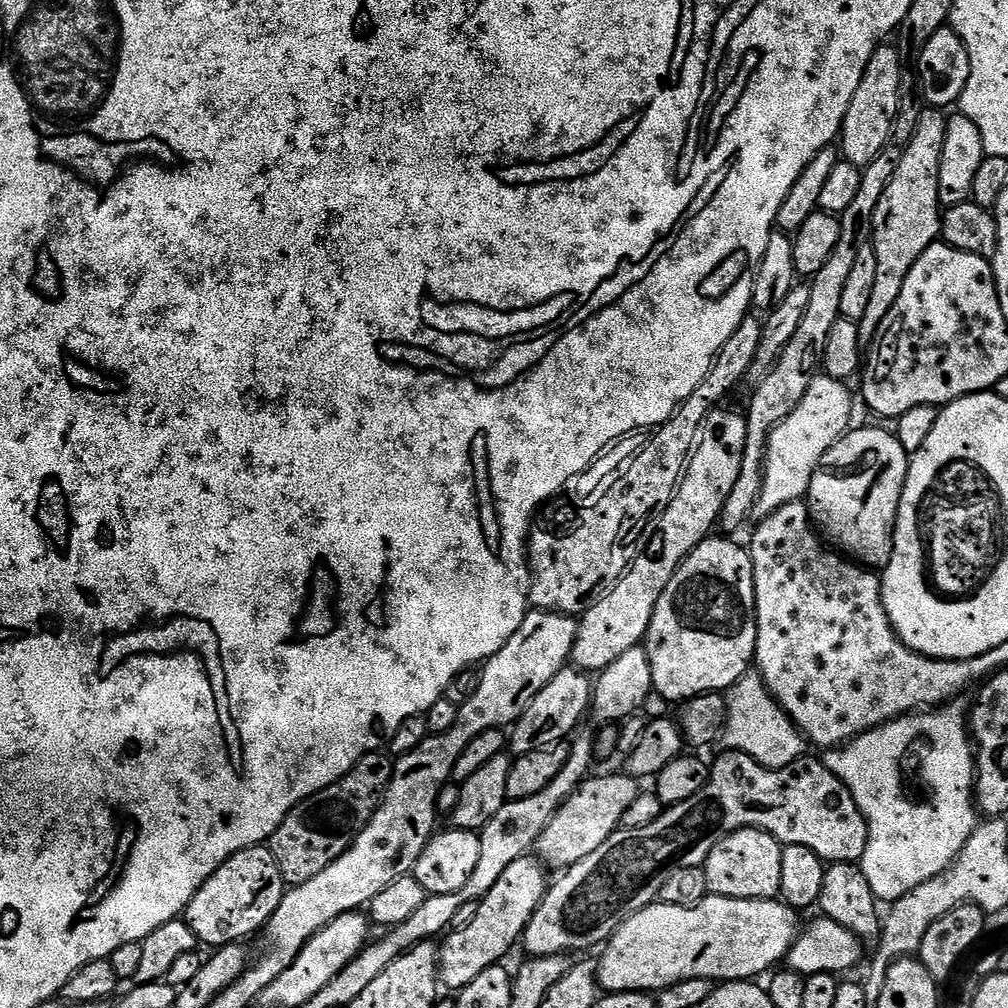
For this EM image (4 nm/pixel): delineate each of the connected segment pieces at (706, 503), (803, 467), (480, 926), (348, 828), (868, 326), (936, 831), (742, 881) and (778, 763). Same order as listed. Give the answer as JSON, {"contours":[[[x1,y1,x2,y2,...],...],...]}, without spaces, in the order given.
{"contours":[[[721,406,708,415,688,461,688,467,680,477,680,485,676,487,670,506,666,506,666,510,660,515,660,521,653,528,646,547,632,561,632,567,625,572,624,577,597,604,593,604,579,617,571,659,575,667,589,674,598,674,603,668,610,666,610,662,616,661,621,654,626,654,626,650,637,647,647,637,652,615,658,606,658,598,662,598,662,590,670,586,670,578,674,578,680,563,702,541,713,535,717,527,724,500,730,498,730,490,734,490,734,482,738,482,738,474,742,470,747,425,747,415,743,411,731,412,728,406]],[[827,374,813,376,810,386,806,390,806,398,798,402,794,408,794,414,790,414,774,430,768,439,768,449,764,459,764,477,762,478,762,490,758,494,758,502,754,502,752,516,757,521,766,519,770,514,777,512,782,506,786,506,795,500,804,500,808,494,808,487,816,473,816,467,822,462,831,448,842,439,844,433,849,431,852,420,852,392,849,385,843,380,835,380]],[[532,854,518,858,518,862,510,862,510,866,506,866,506,874,502,874,502,878,498,878,498,882,494,882,494,886,484,895,484,899,480,901,478,914,474,914,474,922,470,922,470,926,462,926,461,928,449,931,443,937,443,940,445,939,444,945,441,943,438,948,440,954,439,983,443,987,445,984,448,988,459,990,470,986,470,982,474,982,474,978,478,978,478,974,482,974,482,970,490,970,497,967,503,961,500,959,515,944,517,947,521,943,530,918,536,913,536,908,544,900,544,895,548,893,550,875,548,876,547,871,549,872,549,869]],[[387,751,367,752,345,776,338,778,338,782,318,790,313,796,307,796,300,804,293,806,270,841,285,885,310,882,314,874,322,874,330,862,342,858,342,854,352,848,358,834,366,830,370,818,374,818,380,808,395,769,396,760]],[[921,107,918,126,914,126,914,134,894,170,894,178,890,178,890,186,886,186,886,194,882,194,882,202,878,202,878,210,874,210,870,243,878,258,878,271,866,314,858,321,861,345,868,346,875,341,886,314,894,310,894,302,898,302,898,294,902,294,906,274,914,270,914,262,918,262,940,236,942,205,938,198,938,166,942,162,947,125,948,116,941,109]],[[952,702,935,710,901,716,871,732,863,732,843,747,823,753,824,765,847,786,868,823,868,845,858,863,877,901,902,898,902,894,910,894,922,882,942,874,962,854,962,846,974,834,978,823,974,799,976,754,965,709,963,712,958,705]],[[743,828,721,835,710,858,702,866,708,879,709,893,735,900,770,900,779,897,783,853,780,841,760,828]],[[749,671,726,696,728,721,724,727,722,744,729,752,744,752,767,768,785,768,805,755,806,737,788,713,772,697,759,671]]]}

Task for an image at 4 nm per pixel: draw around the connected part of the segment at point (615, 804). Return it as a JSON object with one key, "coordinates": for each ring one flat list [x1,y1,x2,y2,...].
{"coordinates":[[627,774,595,776,585,780,569,796,536,841,535,851,553,869,556,867,560,868,556,870,567,870,582,858,594,854,594,850,598,850,598,846,602,846,602,842,606,842,606,838,613,836,623,825,626,810,630,810,630,802,634,802,634,798,642,791,641,785,636,785,639,783]]}

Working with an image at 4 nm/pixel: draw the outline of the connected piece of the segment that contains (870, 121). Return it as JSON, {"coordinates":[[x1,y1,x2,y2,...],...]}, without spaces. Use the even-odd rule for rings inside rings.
{"coordinates":[[888,47,877,48,870,58,862,74,862,82,858,82,858,90,854,90,854,102,850,102,850,110,846,110,846,118,840,127,839,151,843,159,861,170,874,162,874,158,878,158,878,154,882,154,882,150,888,145,902,103,900,83,904,80,904,68,900,65,899,54]]}

